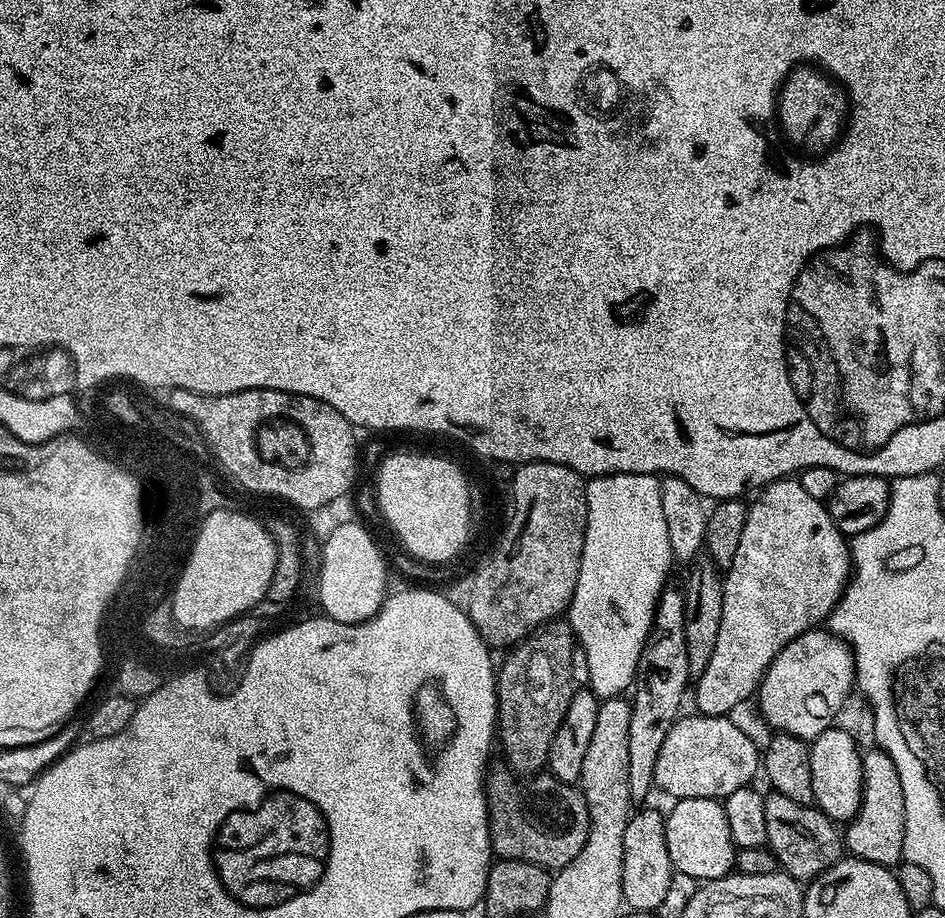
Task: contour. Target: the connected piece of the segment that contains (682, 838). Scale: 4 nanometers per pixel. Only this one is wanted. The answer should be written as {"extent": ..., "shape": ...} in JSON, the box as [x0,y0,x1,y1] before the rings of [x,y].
{"extent":[664,798,738,882],"shape":[[[686,798],[676,800],[672,809],[667,809],[664,825],[666,826],[666,850],[670,850],[670,862],[675,871],[690,874],[698,882],[717,880],[733,871],[738,851],[730,838],[730,822],[726,822],[723,803],[710,798]]]}

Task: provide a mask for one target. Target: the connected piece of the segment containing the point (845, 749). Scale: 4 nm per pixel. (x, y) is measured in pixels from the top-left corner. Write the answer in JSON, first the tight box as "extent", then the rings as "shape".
{"extent":[810,727,864,822],"shape":[[[830,727],[810,744],[810,774],[815,807],[825,812],[833,822],[847,822],[860,808],[860,791],[864,785],[862,778],[862,752],[856,747],[854,738],[846,730]]]}

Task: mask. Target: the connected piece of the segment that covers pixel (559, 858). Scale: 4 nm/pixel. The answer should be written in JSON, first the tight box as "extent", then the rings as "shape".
{"extent":[484,767,590,870],"shape":[[[507,767],[494,768],[484,782],[493,853],[502,860],[528,860],[547,870],[559,870],[574,862],[578,850],[586,846],[590,826],[586,798],[579,787],[555,780],[551,774],[536,774],[531,777],[531,788]]]}

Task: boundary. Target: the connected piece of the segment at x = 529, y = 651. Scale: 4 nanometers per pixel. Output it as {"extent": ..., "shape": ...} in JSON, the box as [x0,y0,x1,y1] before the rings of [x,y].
{"extent":[496,618,578,778],"shape":[[[557,618],[541,628],[536,629],[507,653],[504,665],[499,665],[496,674],[496,718],[498,721],[498,748],[504,751],[507,767],[513,773],[528,778],[539,773],[548,763],[552,752],[554,734],[558,734],[558,726],[562,726],[562,718],[566,714],[566,706],[570,706],[570,698],[574,691],[571,680],[570,658],[578,647],[578,641],[567,619]]]}

